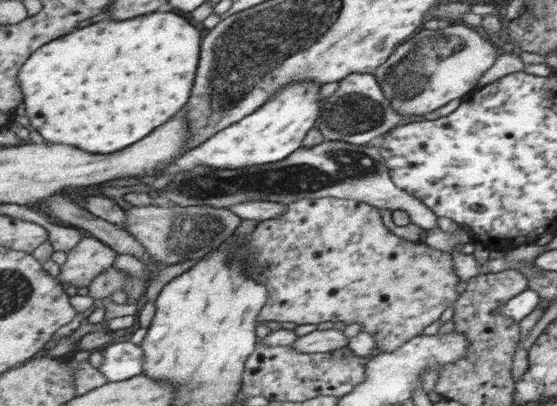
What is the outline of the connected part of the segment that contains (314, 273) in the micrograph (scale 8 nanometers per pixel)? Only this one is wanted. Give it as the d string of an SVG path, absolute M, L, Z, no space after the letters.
M302 198L287 204L288 211L271 220L263 220L257 224L252 231L250 244L246 244L241 248L242 259L244 260L244 273L253 277L257 282L268 286L270 297L268 304L260 312L259 320L274 320L277 322L294 322L297 325L319 324L319 322L344 322L348 324L360 324L361 330L372 334L375 339L375 346L381 349L381 352L389 352L399 349L404 345L405 341L416 337L421 333L425 326L431 322L438 320L439 315L445 308L451 307L457 296L455 293L455 284L463 285L463 282L457 278L452 269L451 255L433 249L429 246L429 242L405 241L401 239L401 234L397 234L397 230L393 230L393 226L389 226L389 222L385 221L386 214L381 214L382 209L365 202L357 202L356 200L345 200L343 198Z

